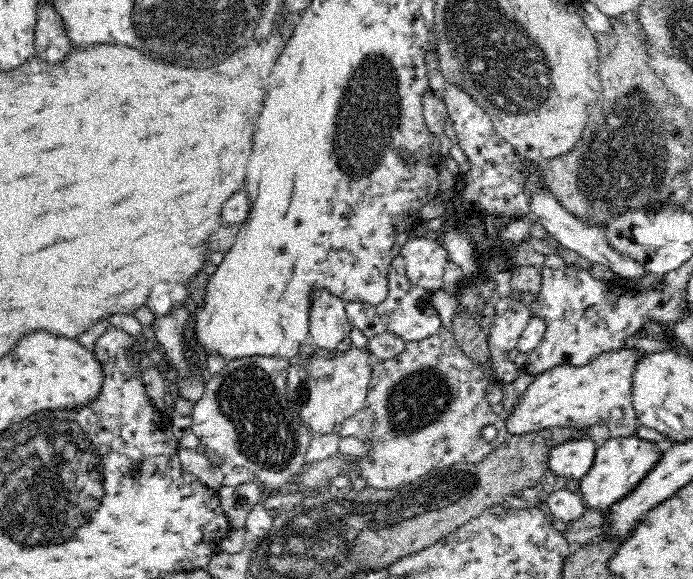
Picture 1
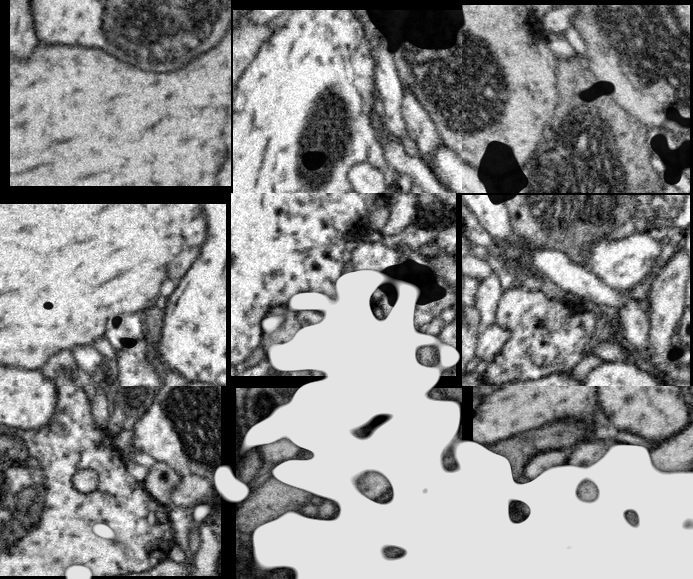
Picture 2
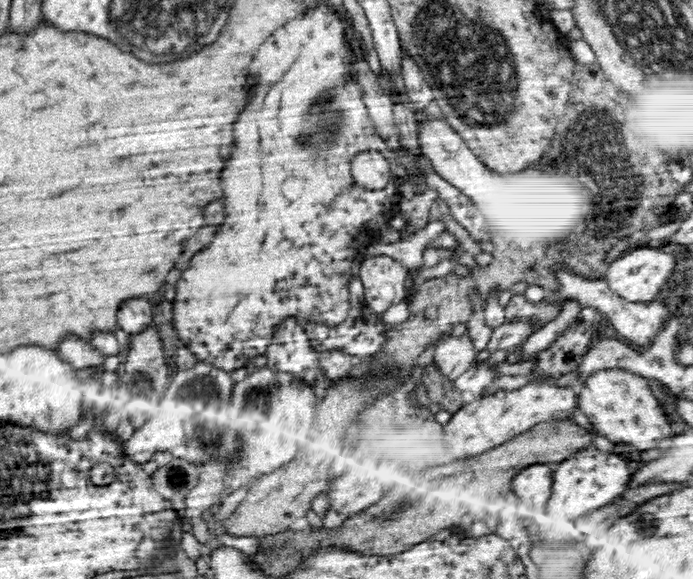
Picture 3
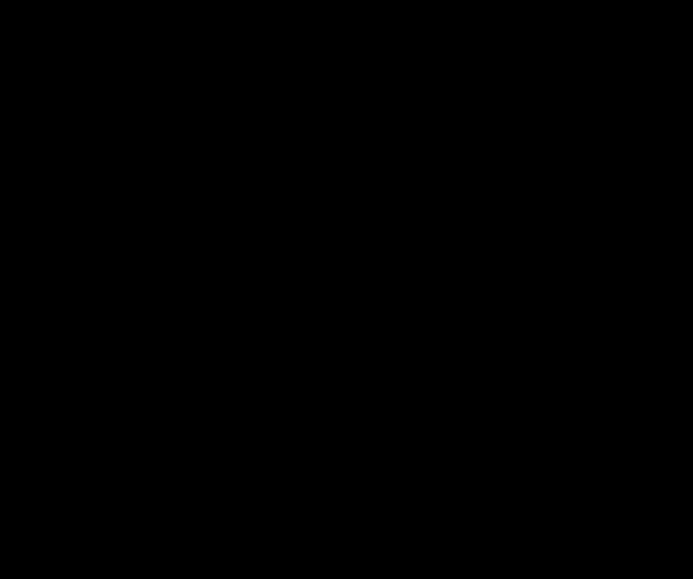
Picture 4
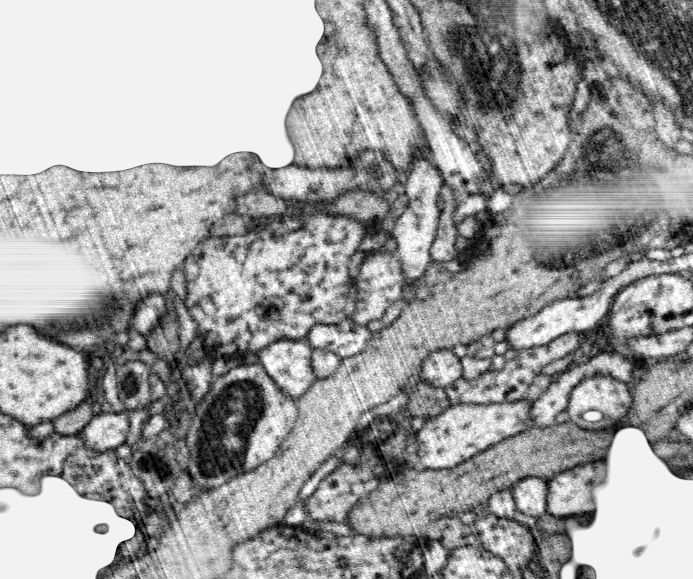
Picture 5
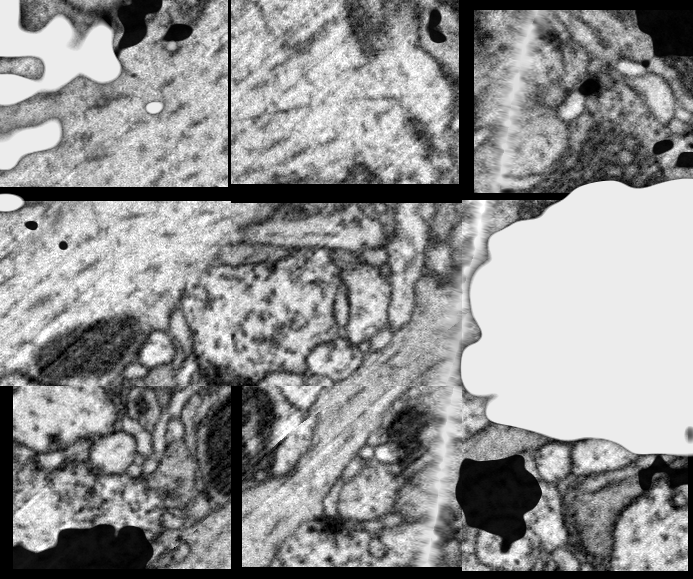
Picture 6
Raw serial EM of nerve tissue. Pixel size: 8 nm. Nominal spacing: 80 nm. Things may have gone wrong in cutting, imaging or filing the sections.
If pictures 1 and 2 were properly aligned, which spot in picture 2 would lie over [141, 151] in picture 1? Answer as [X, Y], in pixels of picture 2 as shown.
[108, 158]

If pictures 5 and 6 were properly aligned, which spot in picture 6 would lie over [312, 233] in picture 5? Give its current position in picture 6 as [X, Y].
[302, 256]

